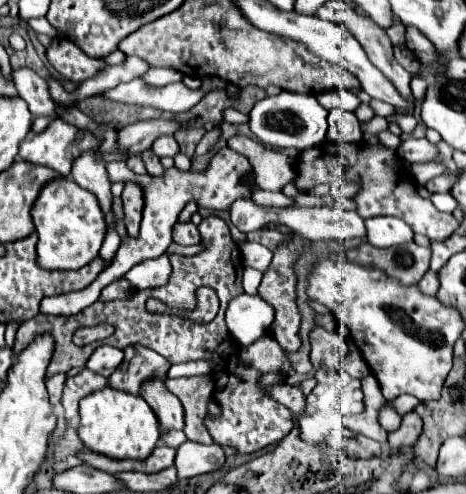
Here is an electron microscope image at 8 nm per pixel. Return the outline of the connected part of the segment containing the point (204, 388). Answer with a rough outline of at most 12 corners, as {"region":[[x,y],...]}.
{"region":[[212,378],[167,379],[183,404],[186,438],[212,444],[203,424]]}

